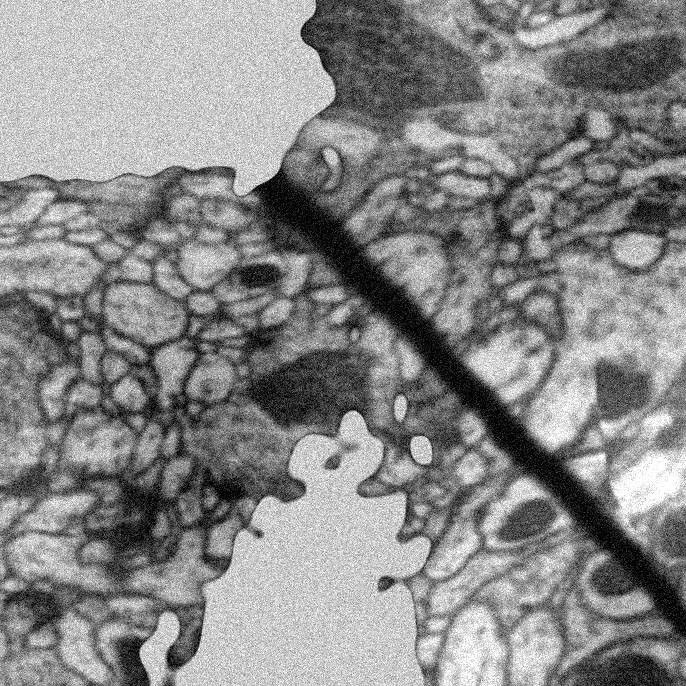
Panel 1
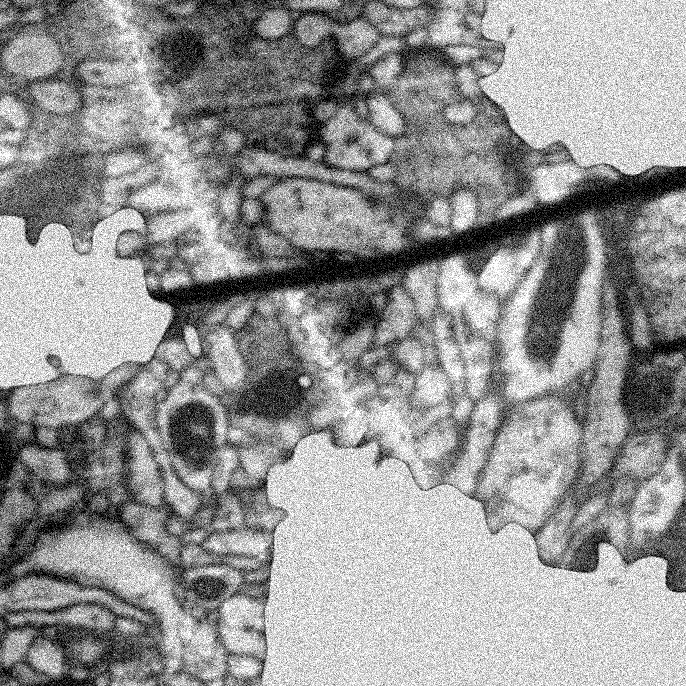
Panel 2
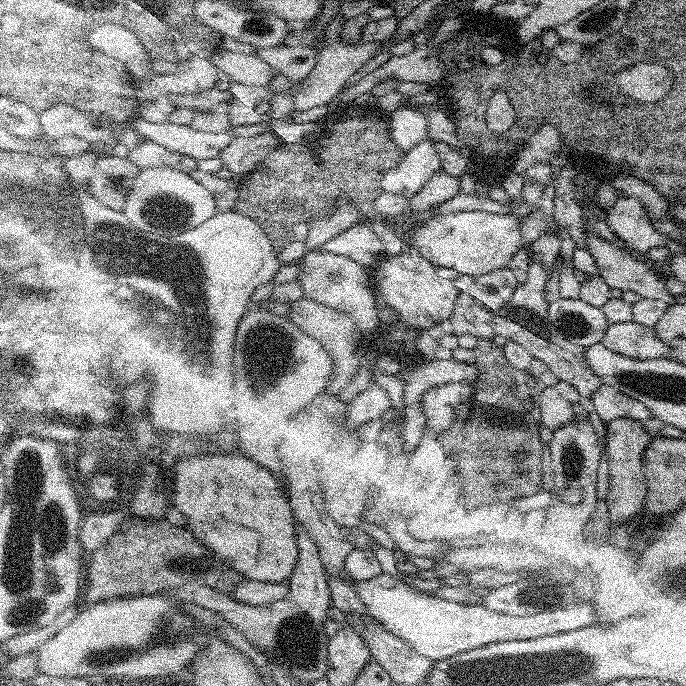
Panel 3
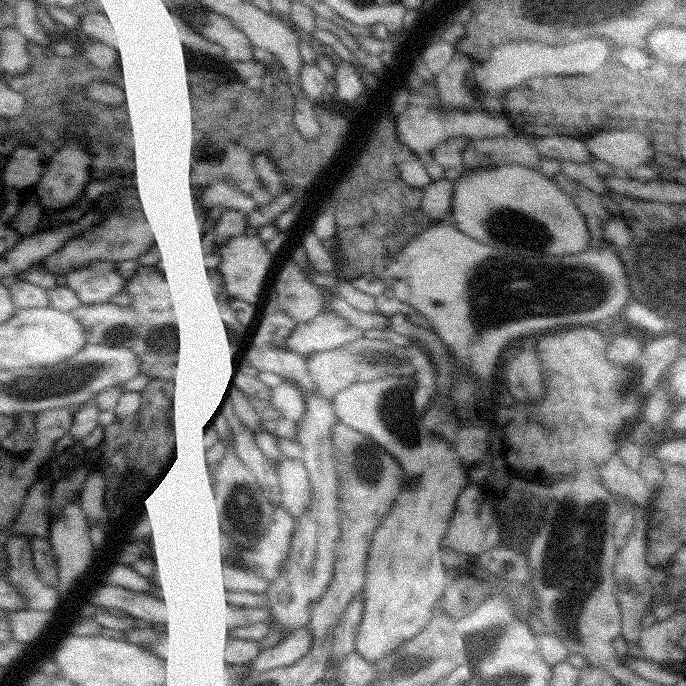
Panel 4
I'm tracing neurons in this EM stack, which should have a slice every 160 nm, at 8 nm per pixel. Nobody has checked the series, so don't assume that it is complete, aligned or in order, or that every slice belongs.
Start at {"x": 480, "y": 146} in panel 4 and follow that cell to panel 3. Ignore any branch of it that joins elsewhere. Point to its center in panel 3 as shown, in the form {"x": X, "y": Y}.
{"x": 152, "y": 155}

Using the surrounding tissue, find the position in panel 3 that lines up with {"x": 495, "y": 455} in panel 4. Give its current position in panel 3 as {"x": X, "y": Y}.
{"x": 144, "y": 421}

